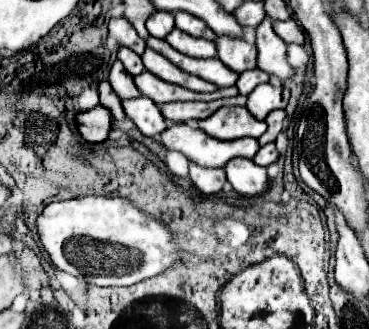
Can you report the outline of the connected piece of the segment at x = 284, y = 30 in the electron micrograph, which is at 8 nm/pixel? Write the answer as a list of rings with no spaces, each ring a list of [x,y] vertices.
[[[290,18],[286,22],[274,22],[274,32],[286,42],[286,44],[304,44],[304,30],[300,28],[300,24]]]

